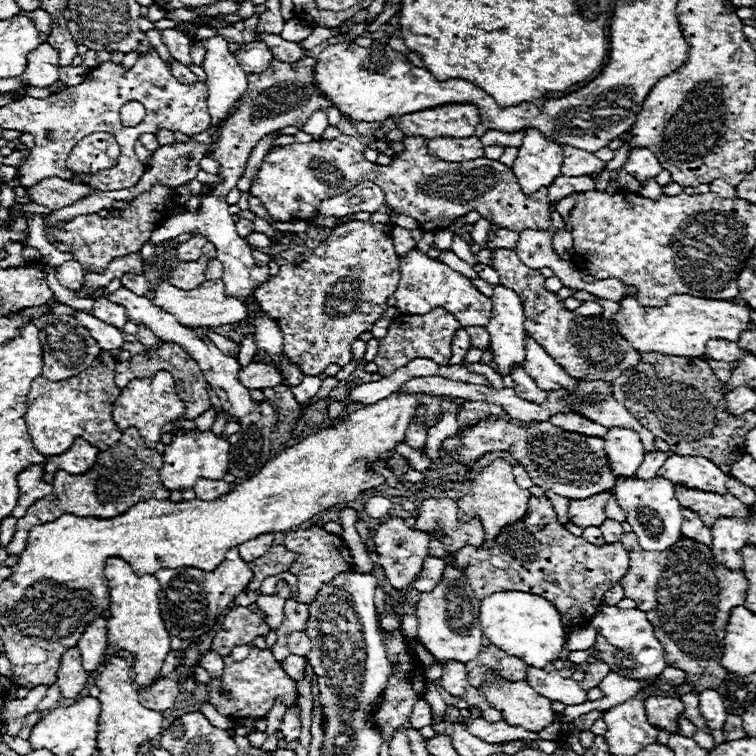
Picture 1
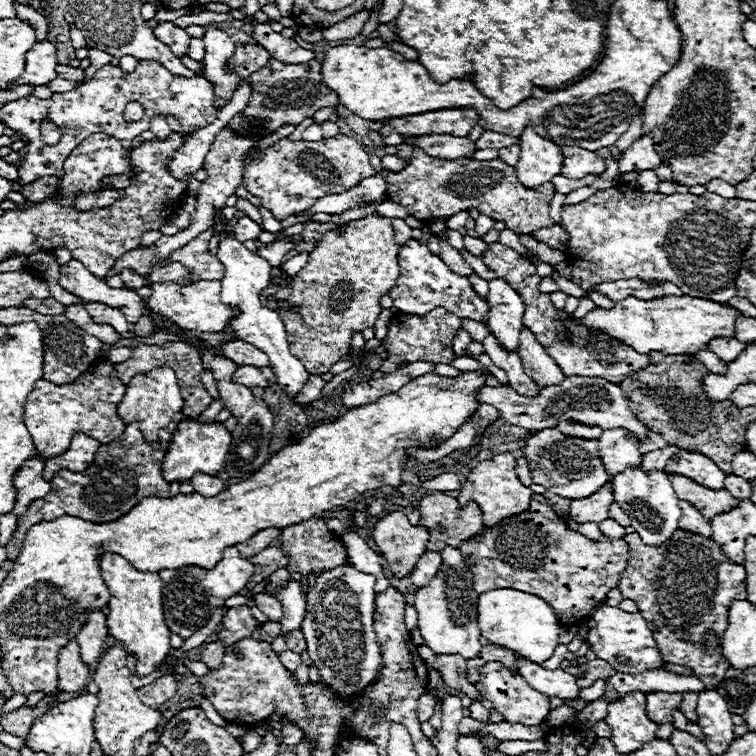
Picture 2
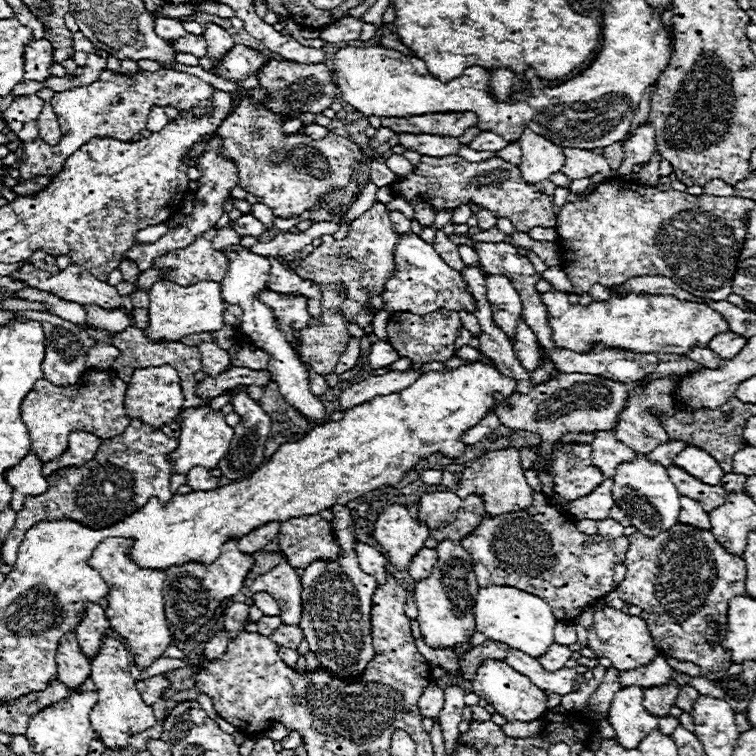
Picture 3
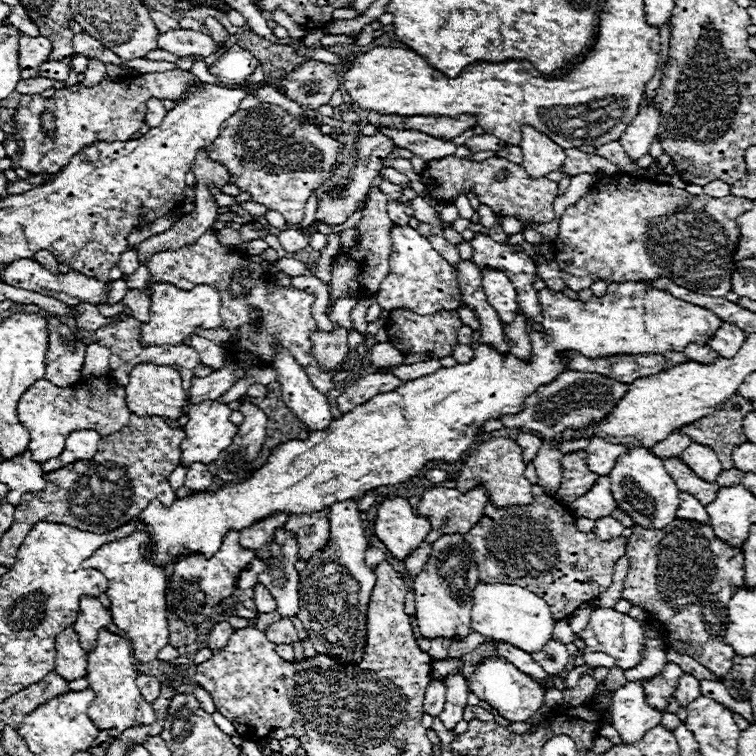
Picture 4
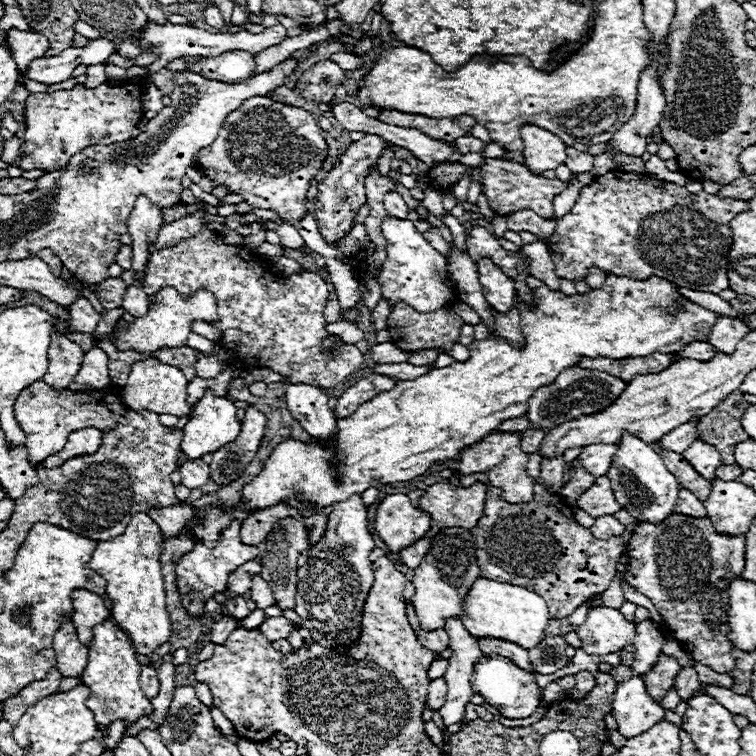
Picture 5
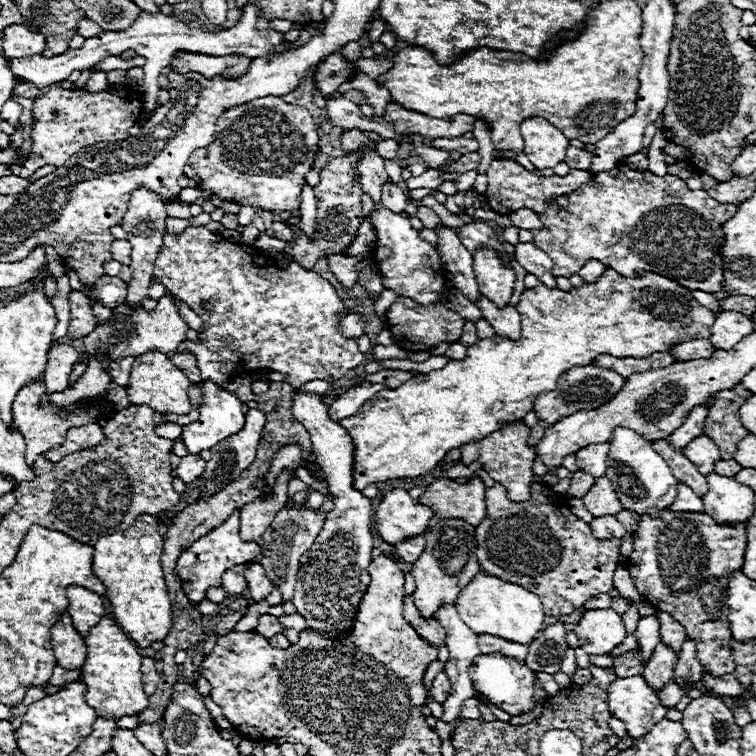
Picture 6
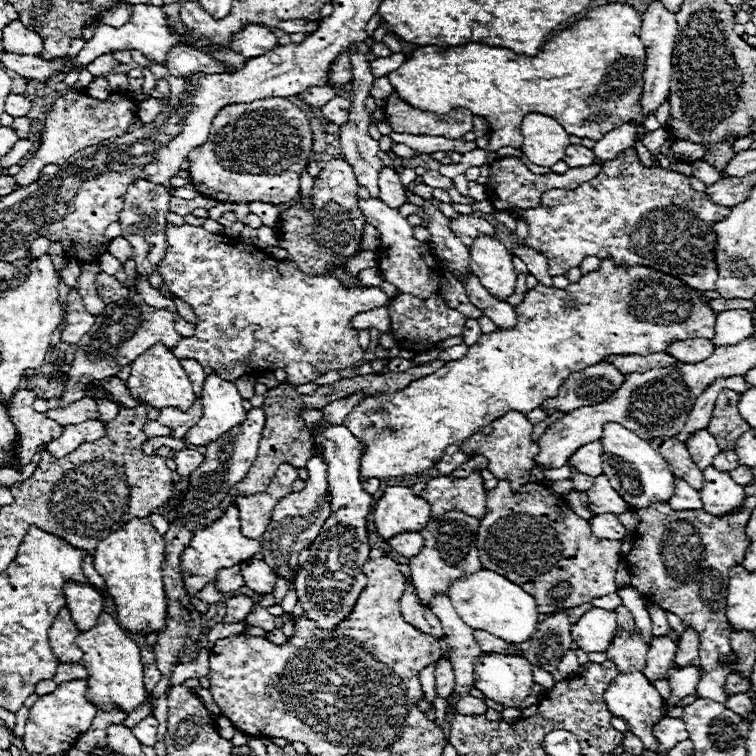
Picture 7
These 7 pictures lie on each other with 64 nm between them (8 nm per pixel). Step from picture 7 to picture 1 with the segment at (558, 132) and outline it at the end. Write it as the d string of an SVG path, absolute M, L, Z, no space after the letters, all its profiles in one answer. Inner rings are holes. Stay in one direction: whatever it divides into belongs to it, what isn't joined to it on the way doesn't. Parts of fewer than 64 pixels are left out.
M528 128L522 146L518 148L518 158L512 172L524 194L538 192L550 186L560 174L562 166L562 146L546 140L538 130Z

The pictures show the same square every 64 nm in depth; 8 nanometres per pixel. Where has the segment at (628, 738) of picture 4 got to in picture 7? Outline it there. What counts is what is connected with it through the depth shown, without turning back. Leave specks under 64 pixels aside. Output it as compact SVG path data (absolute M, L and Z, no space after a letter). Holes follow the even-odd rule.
M632 672L632 674L618 674L610 686L606 688L604 692L604 700L606 700L606 706L610 708L612 716L618 716L622 718L628 728L644 742L654 742L654 736L652 736L652 728L658 724L658 720L662 720L664 716L664 710L662 710L662 698L658 694L658 690L648 682L648 678L642 674L642 672Z

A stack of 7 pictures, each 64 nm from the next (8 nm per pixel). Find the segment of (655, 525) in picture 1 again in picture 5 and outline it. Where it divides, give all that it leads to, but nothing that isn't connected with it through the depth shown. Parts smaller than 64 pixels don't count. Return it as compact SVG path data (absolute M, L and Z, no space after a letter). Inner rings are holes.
M624 434L622 442L618 444L618 454L612 460L612 468L606 474L612 482L612 492L632 518L638 518L638 522L650 522L650 524L662 524L670 514L674 514L674 506L678 504L678 482L668 472L668 468L662 462L662 456L654 452L654 448L642 440L638 440L632 434ZM648 508L656 508L656 512L648 512Z

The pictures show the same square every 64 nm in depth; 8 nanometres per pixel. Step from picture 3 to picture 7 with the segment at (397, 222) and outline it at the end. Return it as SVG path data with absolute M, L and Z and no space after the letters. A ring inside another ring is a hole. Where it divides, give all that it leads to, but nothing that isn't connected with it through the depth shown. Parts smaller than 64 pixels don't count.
M382 168L380 172L380 200L384 204L390 204L390 208L400 208L402 204L406 204L406 194L400 178L390 168Z

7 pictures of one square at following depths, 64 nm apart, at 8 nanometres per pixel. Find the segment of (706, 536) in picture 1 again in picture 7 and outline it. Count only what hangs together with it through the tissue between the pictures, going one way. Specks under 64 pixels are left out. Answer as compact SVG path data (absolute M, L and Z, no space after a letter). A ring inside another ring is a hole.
M680 478L674 480L674 496L672 500L668 500L668 504L670 508L678 508L678 510L700 510L702 508L700 494Z

